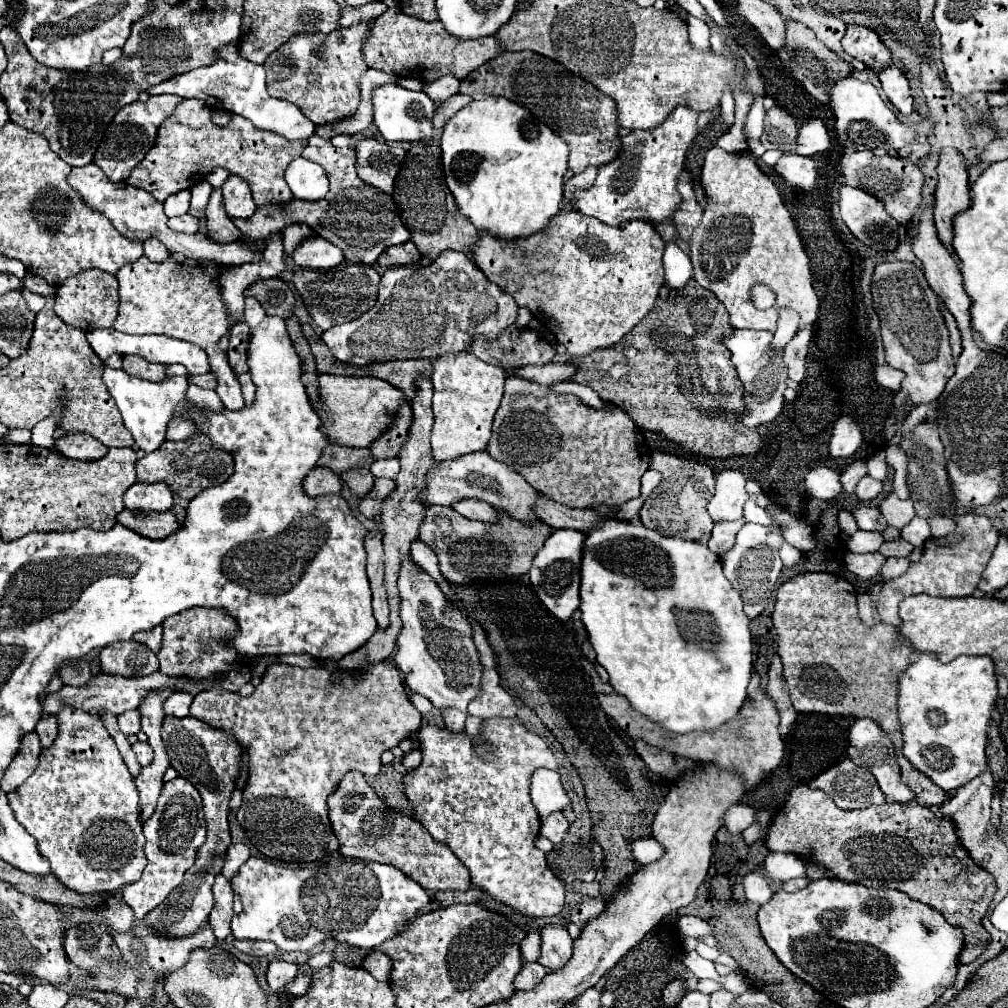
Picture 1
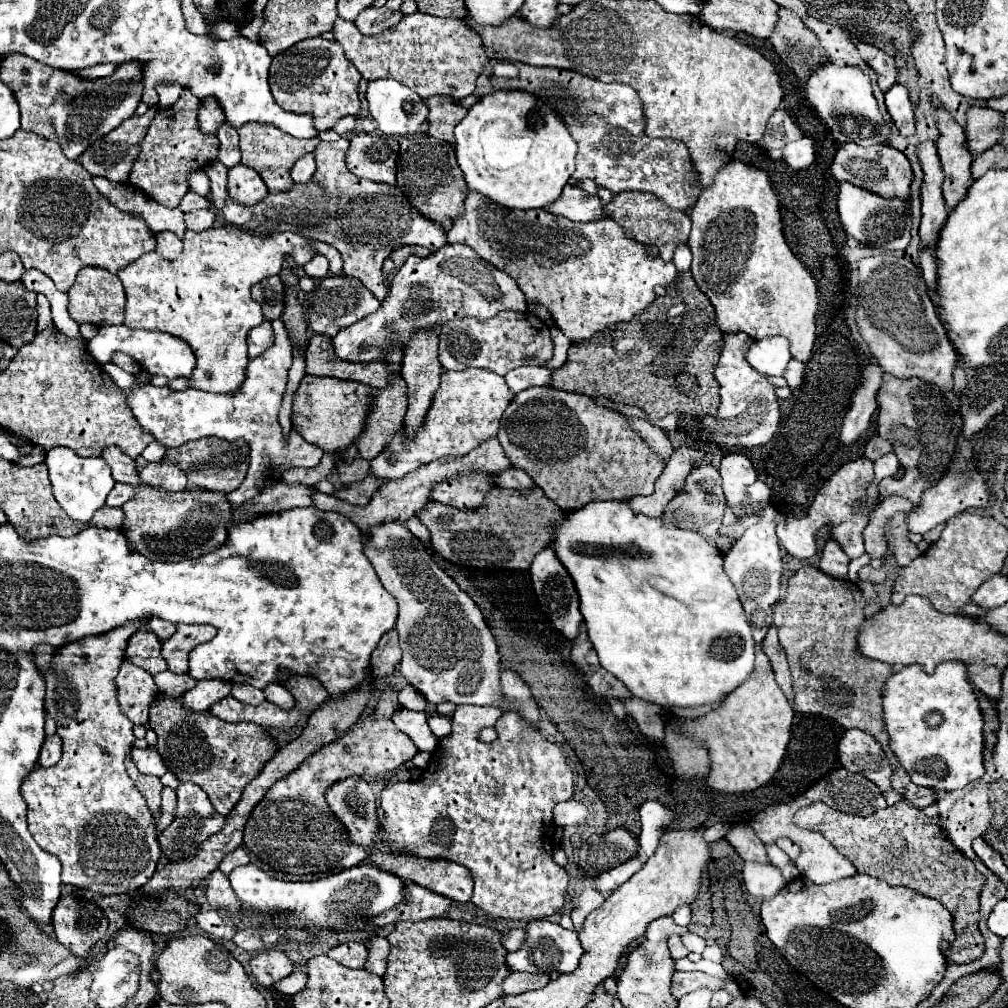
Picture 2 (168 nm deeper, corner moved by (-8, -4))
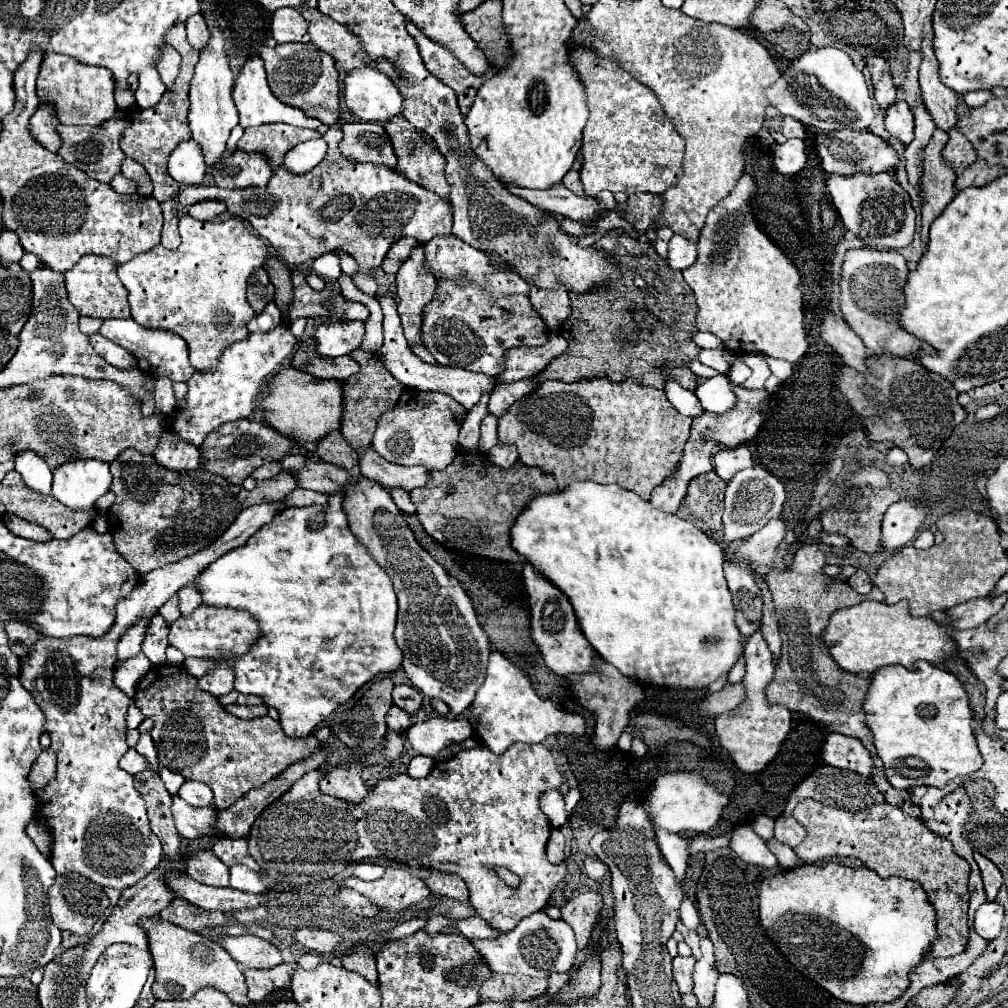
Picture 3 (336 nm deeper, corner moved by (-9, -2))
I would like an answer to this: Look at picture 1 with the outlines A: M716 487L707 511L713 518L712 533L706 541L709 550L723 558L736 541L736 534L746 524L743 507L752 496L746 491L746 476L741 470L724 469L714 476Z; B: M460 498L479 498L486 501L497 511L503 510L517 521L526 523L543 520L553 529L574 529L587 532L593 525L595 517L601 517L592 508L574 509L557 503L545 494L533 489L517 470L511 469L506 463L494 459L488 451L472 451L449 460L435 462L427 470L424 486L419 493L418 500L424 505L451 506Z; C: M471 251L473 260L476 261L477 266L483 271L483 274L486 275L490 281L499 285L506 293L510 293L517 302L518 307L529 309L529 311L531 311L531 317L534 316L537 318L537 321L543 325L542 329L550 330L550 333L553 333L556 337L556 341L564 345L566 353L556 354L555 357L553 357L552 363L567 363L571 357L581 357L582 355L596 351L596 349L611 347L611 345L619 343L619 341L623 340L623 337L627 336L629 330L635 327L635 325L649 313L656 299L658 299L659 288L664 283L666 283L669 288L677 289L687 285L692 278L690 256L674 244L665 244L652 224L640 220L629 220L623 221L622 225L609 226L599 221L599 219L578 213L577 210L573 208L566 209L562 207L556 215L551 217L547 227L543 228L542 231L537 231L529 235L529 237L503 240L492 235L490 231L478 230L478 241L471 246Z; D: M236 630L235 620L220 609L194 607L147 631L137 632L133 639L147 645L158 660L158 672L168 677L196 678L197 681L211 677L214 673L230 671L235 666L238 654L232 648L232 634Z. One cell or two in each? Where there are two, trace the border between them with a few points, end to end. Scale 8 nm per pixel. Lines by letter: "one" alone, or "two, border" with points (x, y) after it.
A: two, border (742, 518), (728, 520), (714, 522)
B: two, border (538, 492), (537, 499), (533, 504), (533, 511), (539, 518)
C: two, border (666, 244), (661, 257), (664, 282)
D: two, border (161, 624), (161, 644), (156, 653)

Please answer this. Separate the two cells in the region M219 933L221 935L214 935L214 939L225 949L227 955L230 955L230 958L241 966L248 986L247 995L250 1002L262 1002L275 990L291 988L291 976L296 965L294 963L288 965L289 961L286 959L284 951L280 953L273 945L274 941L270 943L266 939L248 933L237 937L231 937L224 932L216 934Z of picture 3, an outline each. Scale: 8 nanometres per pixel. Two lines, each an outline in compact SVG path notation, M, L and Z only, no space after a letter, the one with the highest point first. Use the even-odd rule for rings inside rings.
M218 932L214 939L225 949L227 955L241 966L241 968L261 968L277 967L287 961L284 951L280 953L273 943L256 935L245 934L230 936L224 932Z
M287 960L269 969L243 968L250 1002L262 1002L275 990L291 988L291 976L296 965L288 964Z

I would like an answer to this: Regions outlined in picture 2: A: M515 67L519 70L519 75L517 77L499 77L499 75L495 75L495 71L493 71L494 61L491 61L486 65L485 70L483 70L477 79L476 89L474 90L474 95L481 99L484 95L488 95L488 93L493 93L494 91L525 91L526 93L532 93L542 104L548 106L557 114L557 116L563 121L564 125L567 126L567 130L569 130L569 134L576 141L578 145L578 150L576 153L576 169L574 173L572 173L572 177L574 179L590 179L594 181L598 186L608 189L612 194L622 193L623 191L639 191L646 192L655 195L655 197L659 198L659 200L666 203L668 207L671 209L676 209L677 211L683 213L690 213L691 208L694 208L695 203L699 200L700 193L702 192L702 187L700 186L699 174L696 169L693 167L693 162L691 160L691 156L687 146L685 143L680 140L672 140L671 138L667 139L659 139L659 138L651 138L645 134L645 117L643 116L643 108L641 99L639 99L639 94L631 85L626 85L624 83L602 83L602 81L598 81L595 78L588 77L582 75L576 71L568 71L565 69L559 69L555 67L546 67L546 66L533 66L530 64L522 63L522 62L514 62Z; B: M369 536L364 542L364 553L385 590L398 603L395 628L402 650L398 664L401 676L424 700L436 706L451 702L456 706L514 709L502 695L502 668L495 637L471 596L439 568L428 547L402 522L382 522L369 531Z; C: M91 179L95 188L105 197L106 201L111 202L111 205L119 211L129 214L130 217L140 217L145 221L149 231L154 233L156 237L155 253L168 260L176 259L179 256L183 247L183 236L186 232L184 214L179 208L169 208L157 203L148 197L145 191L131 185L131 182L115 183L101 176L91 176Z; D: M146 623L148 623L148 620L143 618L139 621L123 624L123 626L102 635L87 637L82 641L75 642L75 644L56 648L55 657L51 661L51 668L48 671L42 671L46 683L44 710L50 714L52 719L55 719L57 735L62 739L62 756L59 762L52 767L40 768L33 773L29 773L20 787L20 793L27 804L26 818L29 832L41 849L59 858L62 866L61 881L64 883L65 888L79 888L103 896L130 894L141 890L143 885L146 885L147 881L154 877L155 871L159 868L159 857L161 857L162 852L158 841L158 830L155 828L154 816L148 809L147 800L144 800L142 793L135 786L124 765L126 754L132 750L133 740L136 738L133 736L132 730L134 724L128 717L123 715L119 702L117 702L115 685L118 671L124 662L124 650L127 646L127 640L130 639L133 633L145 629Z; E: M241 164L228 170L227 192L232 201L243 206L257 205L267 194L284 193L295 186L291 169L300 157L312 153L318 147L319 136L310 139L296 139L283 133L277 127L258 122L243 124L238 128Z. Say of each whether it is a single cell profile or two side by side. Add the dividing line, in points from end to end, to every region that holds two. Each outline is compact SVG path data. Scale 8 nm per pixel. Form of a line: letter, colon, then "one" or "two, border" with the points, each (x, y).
A: one
B: one
C: two, border (154, 235), (162, 230), (169, 230), (181, 240)
D: one
E: two, border (241, 164), (249, 166), (260, 176), (268, 193)

